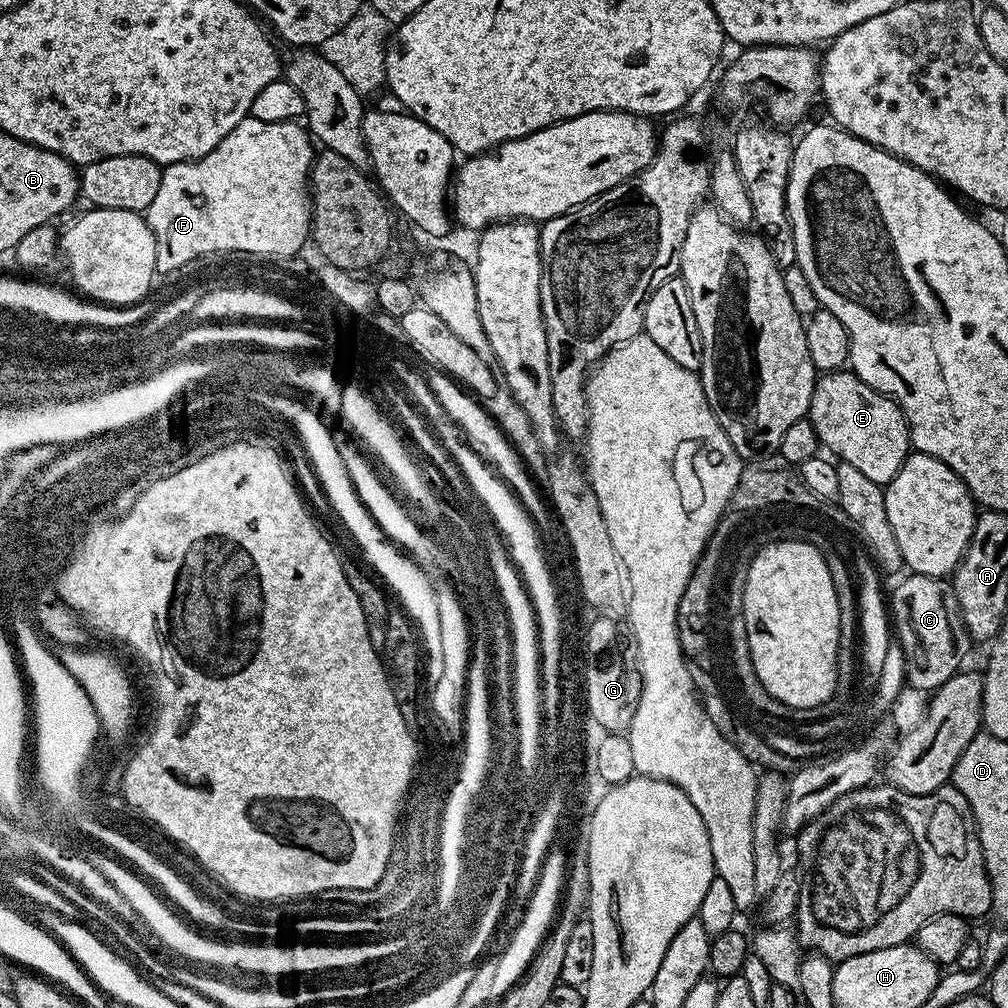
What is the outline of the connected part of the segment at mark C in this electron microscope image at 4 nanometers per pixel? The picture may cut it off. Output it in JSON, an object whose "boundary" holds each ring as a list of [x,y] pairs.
{"boundary":[[[908,574],[905,577],[905,580],[893,590],[892,600],[890,596],[890,620],[894,625],[895,639],[899,641],[904,651],[904,678],[907,687],[912,687],[916,692],[931,694],[942,686],[942,682],[946,682],[954,673],[961,671],[960,660],[967,658],[970,641],[960,617],[958,598],[947,579],[915,574]]]}

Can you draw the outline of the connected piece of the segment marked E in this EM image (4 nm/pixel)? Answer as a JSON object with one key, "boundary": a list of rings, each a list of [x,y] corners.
{"boundary":[[[851,370],[825,372],[817,379],[807,419],[812,421],[821,445],[829,448],[827,451],[837,461],[850,463],[883,486],[892,481],[910,455],[908,422],[903,410],[891,396],[876,392]]]}

